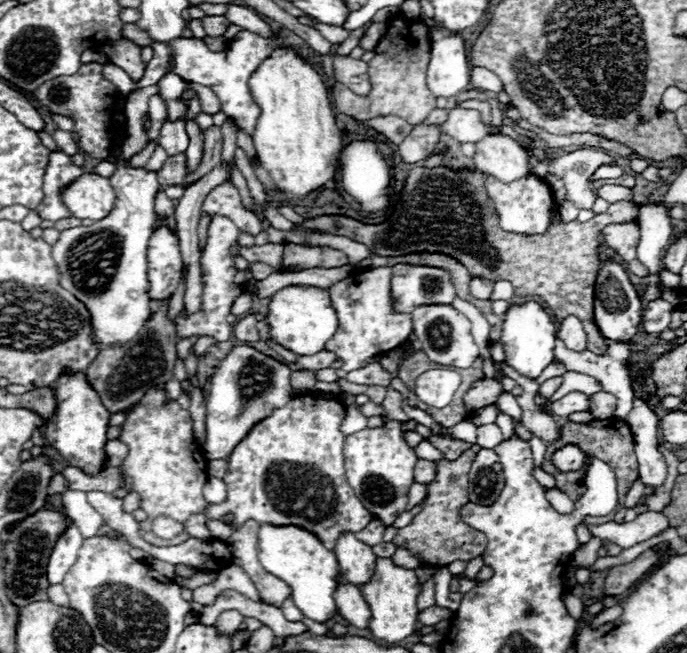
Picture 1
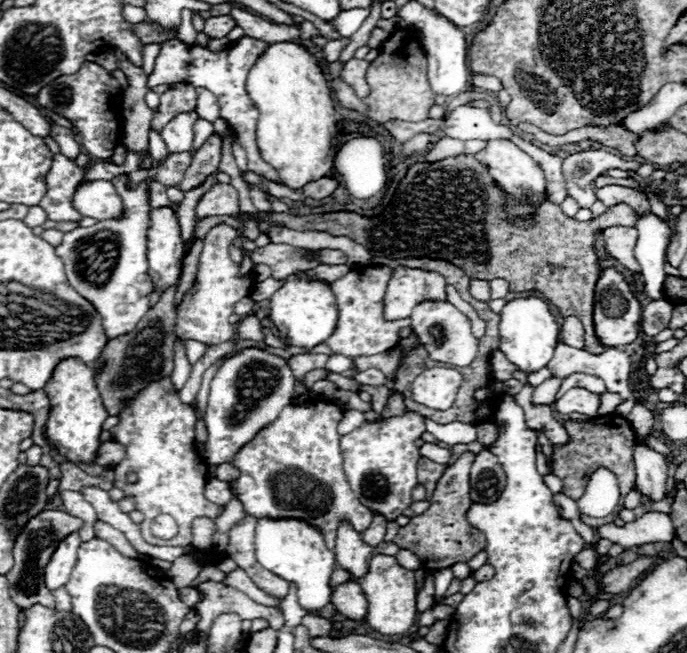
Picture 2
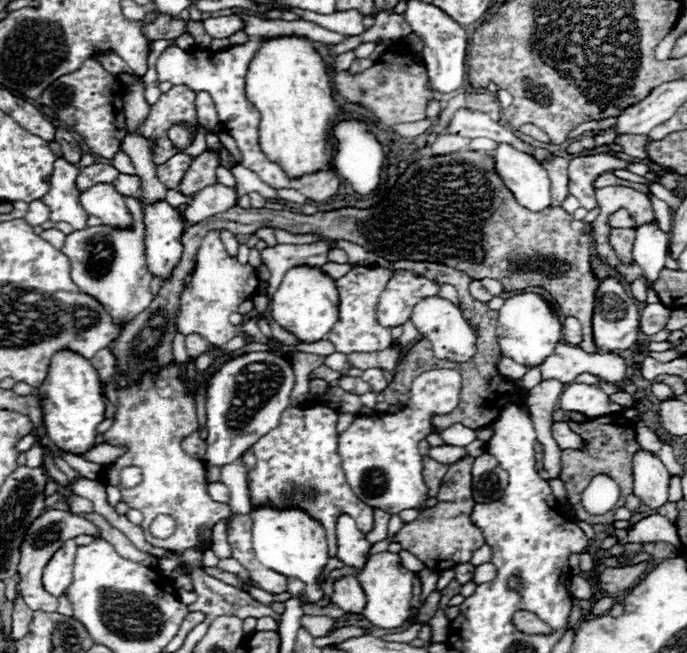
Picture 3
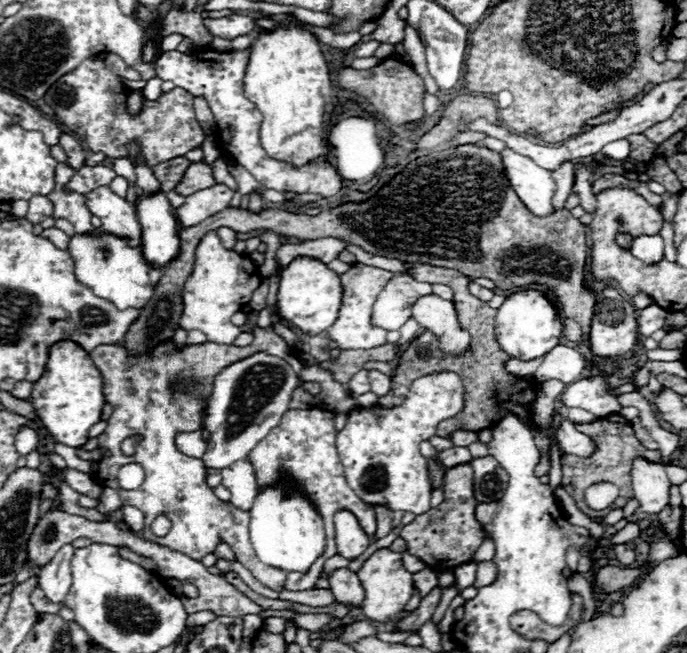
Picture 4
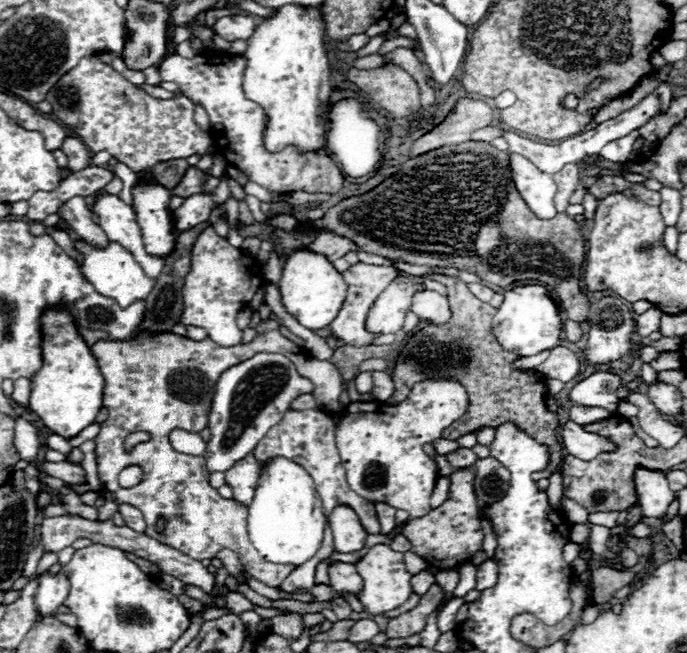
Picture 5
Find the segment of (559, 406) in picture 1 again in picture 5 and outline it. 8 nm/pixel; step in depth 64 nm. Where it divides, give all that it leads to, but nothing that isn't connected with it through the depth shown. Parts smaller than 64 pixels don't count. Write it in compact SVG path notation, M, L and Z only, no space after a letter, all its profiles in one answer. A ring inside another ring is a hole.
M594 372L590 378L578 382L570 390L570 400L576 406L600 406L606 410L618 408L618 388L624 386L624 380L612 372Z

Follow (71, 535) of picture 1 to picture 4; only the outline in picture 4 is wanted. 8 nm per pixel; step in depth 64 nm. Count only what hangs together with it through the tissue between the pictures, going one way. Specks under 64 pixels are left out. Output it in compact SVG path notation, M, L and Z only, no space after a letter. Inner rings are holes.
M66 544L40 572L40 588L50 602L62 602L70 590L70 560L74 556L74 546Z

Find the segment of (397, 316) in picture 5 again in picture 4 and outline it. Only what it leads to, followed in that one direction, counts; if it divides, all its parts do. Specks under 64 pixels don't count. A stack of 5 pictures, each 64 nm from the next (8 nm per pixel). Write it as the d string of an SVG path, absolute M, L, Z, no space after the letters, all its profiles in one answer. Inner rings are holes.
M396 274L390 284L380 292L374 312L372 326L384 330L398 330L406 318L410 318L410 308L416 298L432 294L432 286L426 282L414 280L410 274Z

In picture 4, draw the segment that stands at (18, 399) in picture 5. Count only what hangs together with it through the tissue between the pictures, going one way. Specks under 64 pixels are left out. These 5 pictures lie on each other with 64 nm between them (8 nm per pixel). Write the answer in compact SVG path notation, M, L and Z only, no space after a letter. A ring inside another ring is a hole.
M20 380L20 382L16 382L16 386L12 390L12 396L20 398L20 400L28 400L30 392L32 392L32 384L26 382L26 380Z

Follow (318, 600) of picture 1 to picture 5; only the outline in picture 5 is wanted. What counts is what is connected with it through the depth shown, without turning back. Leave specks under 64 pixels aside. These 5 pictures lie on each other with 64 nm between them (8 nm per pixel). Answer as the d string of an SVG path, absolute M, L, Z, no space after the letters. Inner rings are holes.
M284 456L268 460L262 466L256 494L248 506L248 536L260 556L274 564L302 566L318 552L324 526L324 508L308 472Z

